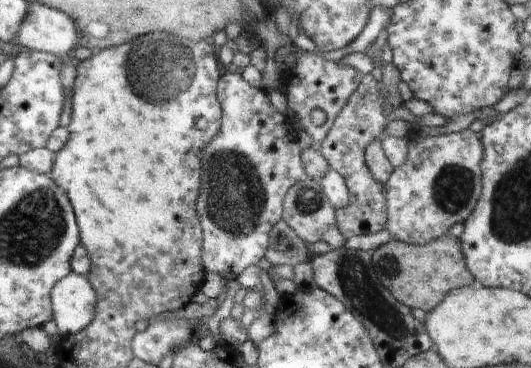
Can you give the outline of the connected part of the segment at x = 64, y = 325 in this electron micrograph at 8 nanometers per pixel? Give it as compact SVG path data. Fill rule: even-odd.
M71 271L54 284L50 297L53 320L61 336L78 333L93 320L97 295L85 275Z

